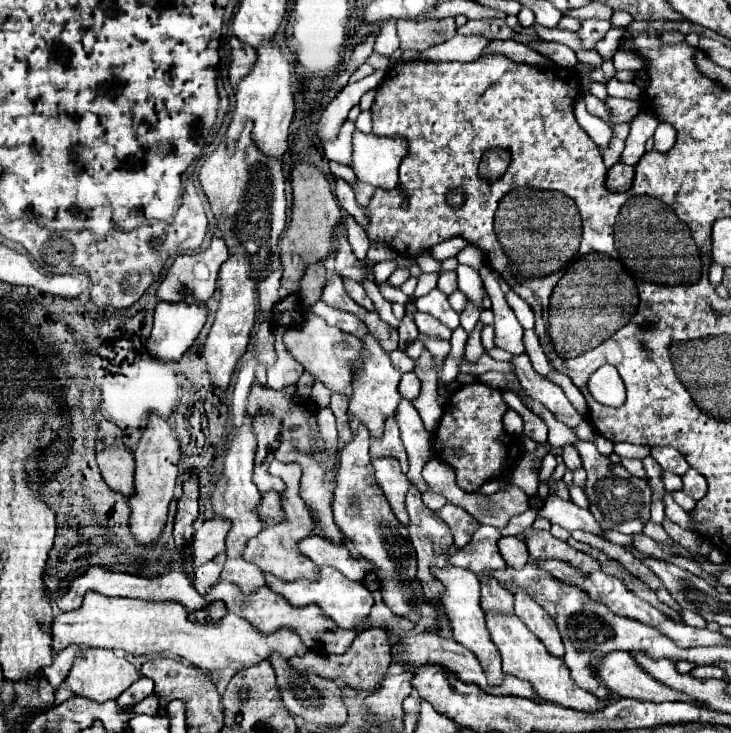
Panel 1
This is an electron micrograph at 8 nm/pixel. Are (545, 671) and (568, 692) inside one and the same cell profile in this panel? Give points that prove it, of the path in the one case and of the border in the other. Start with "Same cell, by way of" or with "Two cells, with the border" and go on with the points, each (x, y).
Same cell, by way of (559, 680)

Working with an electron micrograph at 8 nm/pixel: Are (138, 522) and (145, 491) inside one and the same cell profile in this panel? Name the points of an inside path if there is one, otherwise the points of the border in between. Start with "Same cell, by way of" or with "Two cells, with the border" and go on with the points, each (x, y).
Same cell, by way of (141, 507)

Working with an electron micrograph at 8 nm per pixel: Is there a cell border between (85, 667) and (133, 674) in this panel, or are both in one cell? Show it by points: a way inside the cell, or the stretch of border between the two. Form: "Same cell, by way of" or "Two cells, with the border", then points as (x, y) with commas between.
Same cell, by way of (109, 672)

